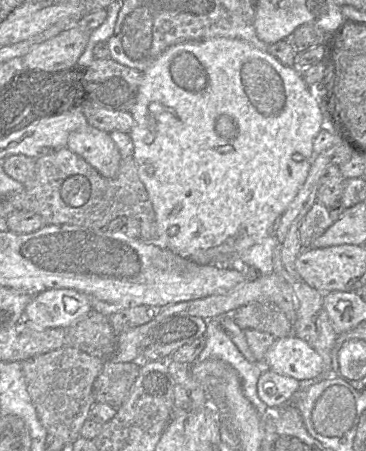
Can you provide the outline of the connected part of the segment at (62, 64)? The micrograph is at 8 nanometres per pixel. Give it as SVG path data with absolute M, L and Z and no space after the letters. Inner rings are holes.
M79 27L64 30L42 43L34 45L21 59L23 69L37 72L57 72L77 66L90 32Z

